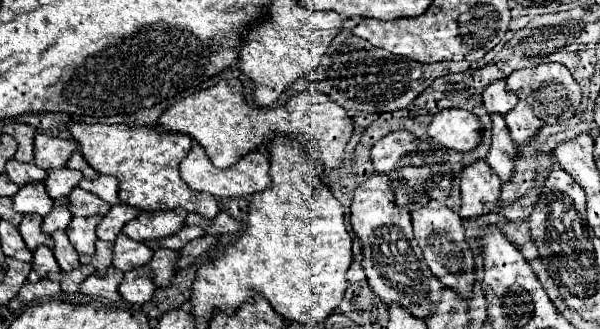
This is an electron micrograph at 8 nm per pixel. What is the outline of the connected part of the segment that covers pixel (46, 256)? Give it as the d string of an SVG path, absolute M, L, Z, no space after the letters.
M40 245L36 251L34 251L34 259L32 259L32 269L38 273L38 277L46 277L48 273L52 271L60 271L60 265L56 263L56 257L52 253L50 247L46 245Z

